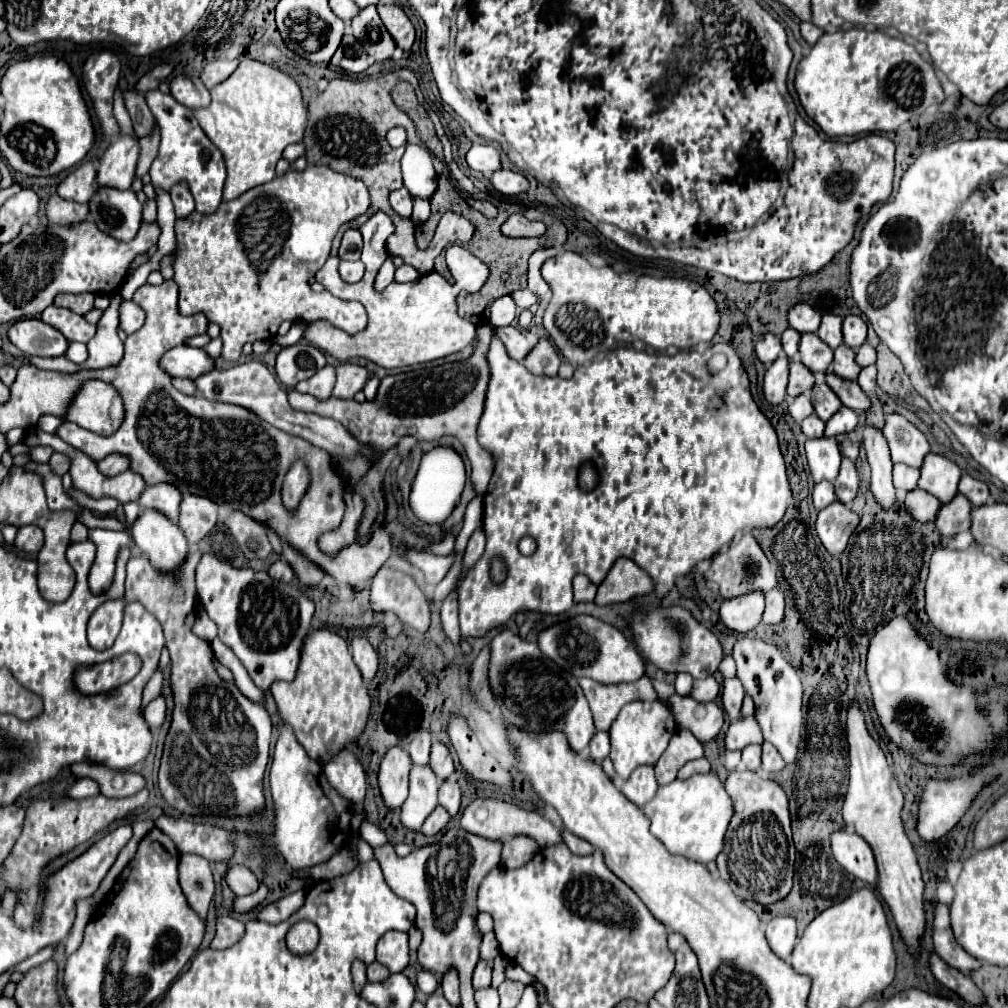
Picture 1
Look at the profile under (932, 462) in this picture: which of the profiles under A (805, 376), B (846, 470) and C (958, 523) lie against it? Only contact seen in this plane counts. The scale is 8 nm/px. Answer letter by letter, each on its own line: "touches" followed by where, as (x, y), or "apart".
A: apart
B: apart
C: touches (950, 500)

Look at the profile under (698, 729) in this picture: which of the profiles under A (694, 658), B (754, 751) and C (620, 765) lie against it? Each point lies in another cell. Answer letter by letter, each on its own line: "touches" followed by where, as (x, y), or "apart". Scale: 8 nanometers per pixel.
A: apart
B: apart
C: touches (672, 713)

